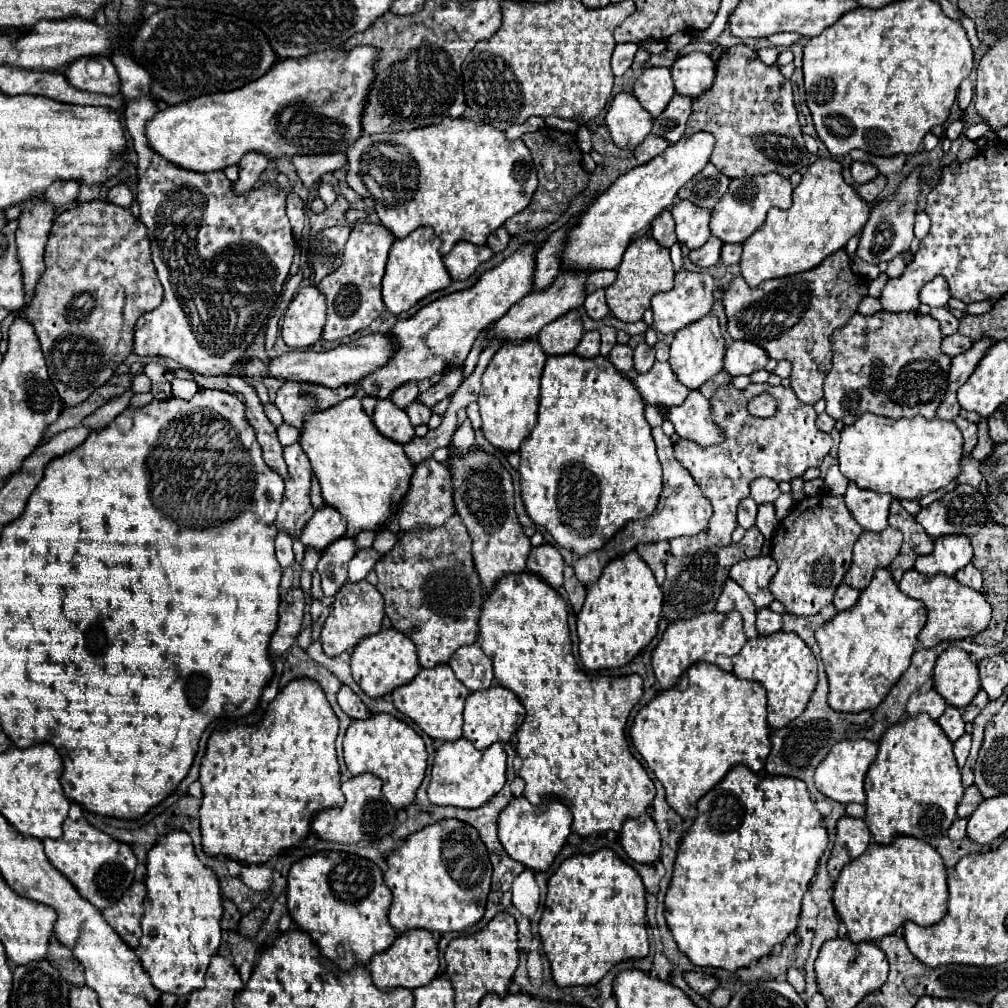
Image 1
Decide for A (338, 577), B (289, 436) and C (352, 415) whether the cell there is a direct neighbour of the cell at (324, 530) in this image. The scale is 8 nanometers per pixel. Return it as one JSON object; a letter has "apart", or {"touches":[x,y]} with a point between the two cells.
{"A":{"touches":[333,541]},"B":"apart","C":{"touches":[338,513]}}

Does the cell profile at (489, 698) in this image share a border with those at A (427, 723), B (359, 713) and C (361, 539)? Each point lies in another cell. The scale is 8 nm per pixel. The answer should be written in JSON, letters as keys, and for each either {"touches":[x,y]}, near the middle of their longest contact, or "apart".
{"A":{"touches":[462,714]},"B":"apart","C":"apart"}

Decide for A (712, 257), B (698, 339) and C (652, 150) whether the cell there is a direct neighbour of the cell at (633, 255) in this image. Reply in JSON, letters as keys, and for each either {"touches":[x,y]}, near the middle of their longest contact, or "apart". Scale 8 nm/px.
{"A":"apart","B":"apart","C":"apart"}

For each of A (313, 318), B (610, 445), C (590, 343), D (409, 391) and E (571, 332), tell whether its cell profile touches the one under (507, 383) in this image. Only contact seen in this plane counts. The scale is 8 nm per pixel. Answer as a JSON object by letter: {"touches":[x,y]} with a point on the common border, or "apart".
{"A":"apart","B":{"touches":[538,404]},"C":"apart","D":"apart","E":{"touches":[540,346]}}

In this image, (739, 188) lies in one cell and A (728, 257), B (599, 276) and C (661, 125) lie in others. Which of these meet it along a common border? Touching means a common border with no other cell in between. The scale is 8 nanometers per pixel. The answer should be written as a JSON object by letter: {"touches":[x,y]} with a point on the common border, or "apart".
{"A":{"touches":[732,243]},"B":"apart","C":"apart"}

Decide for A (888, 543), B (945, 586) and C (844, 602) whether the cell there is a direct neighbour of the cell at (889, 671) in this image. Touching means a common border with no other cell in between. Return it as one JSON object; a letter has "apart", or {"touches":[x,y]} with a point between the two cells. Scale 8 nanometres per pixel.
{"A":{"touches":[873,575]},"B":{"touches":[924,605]},"C":{"touches":[853,605]}}

